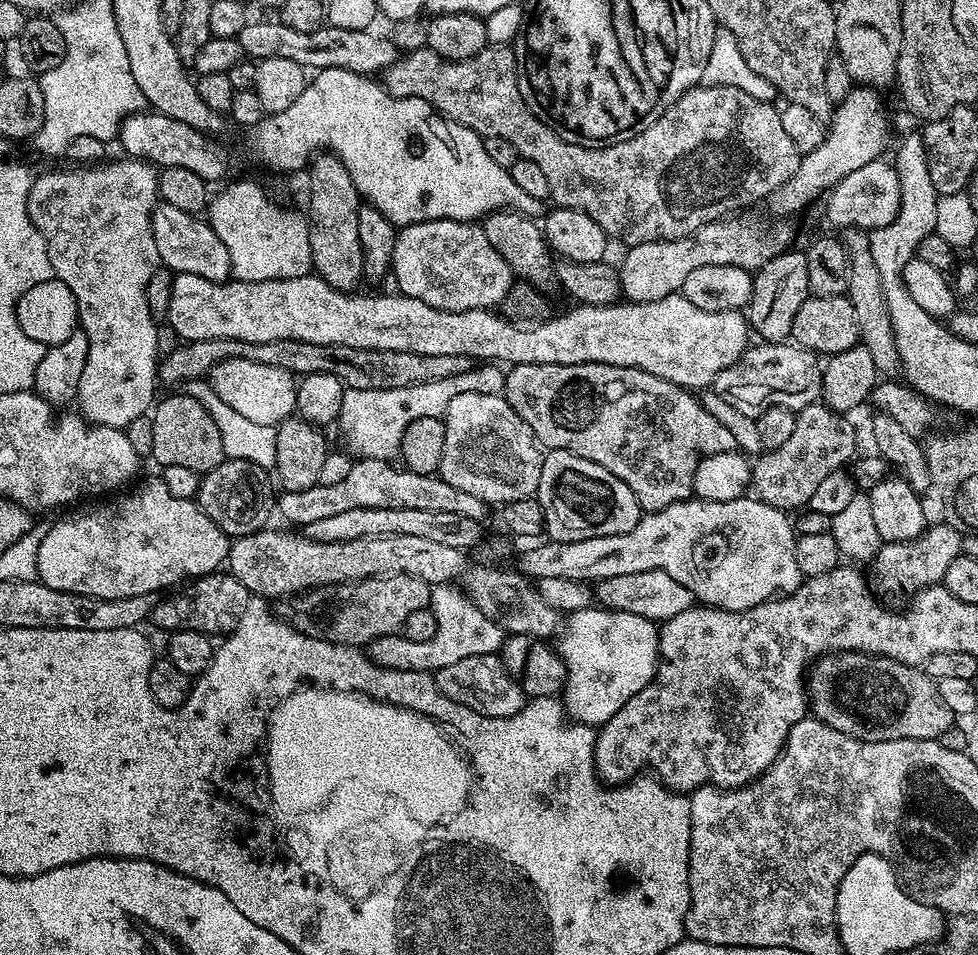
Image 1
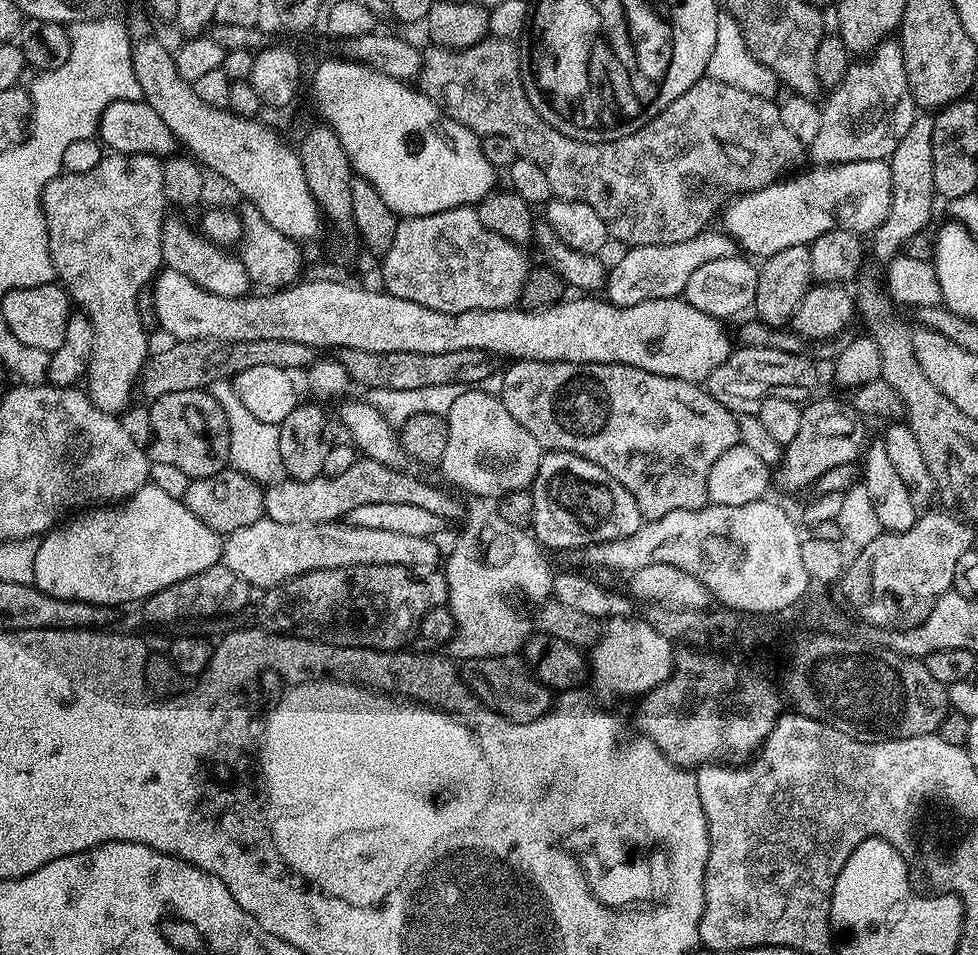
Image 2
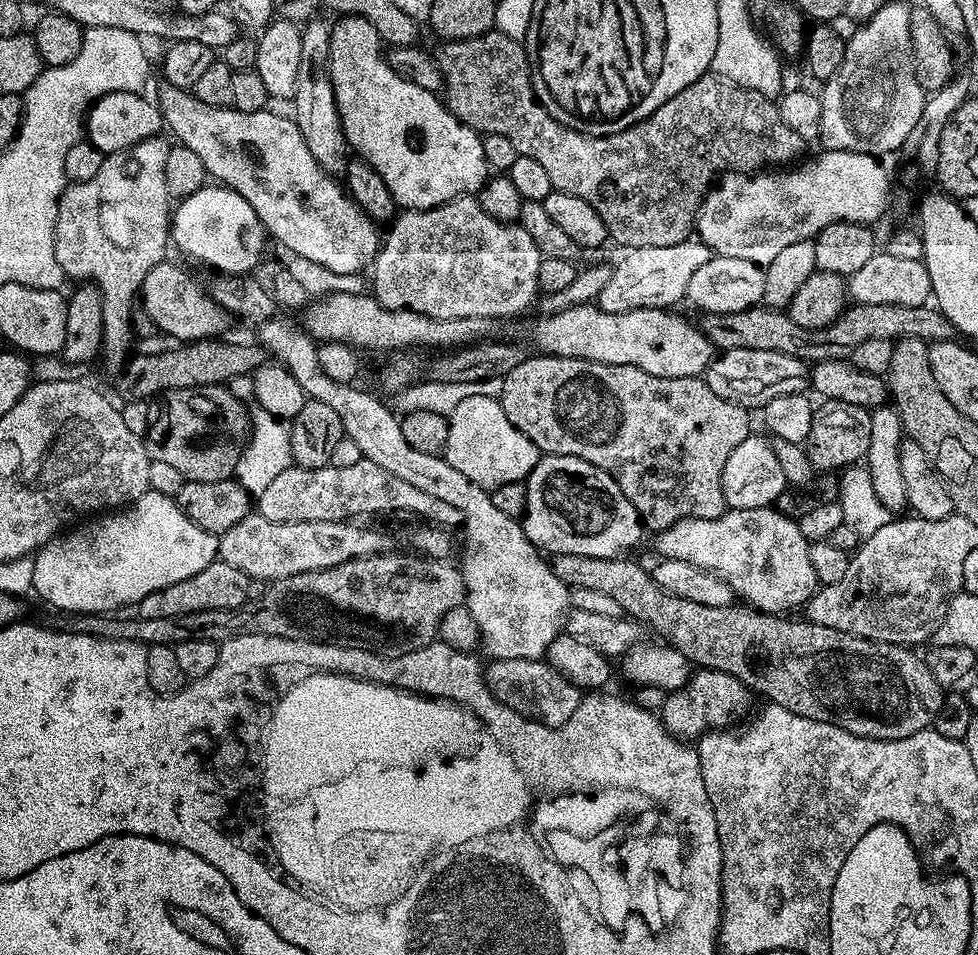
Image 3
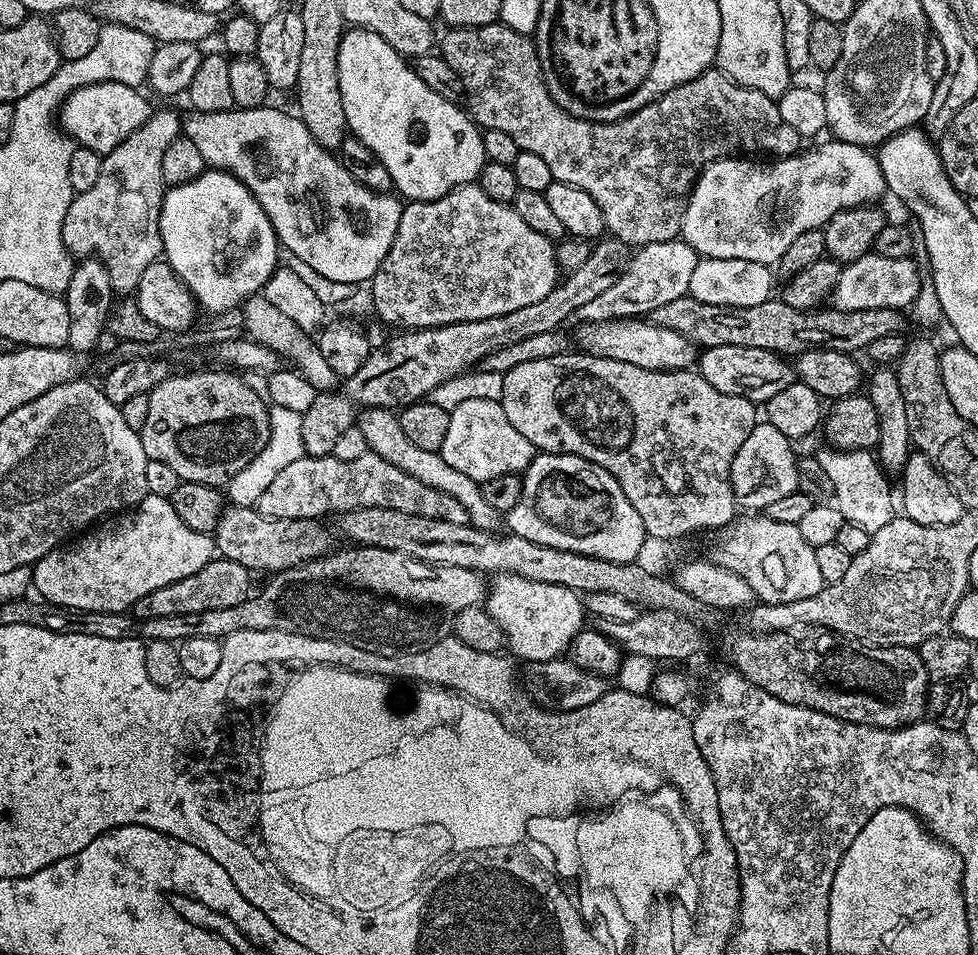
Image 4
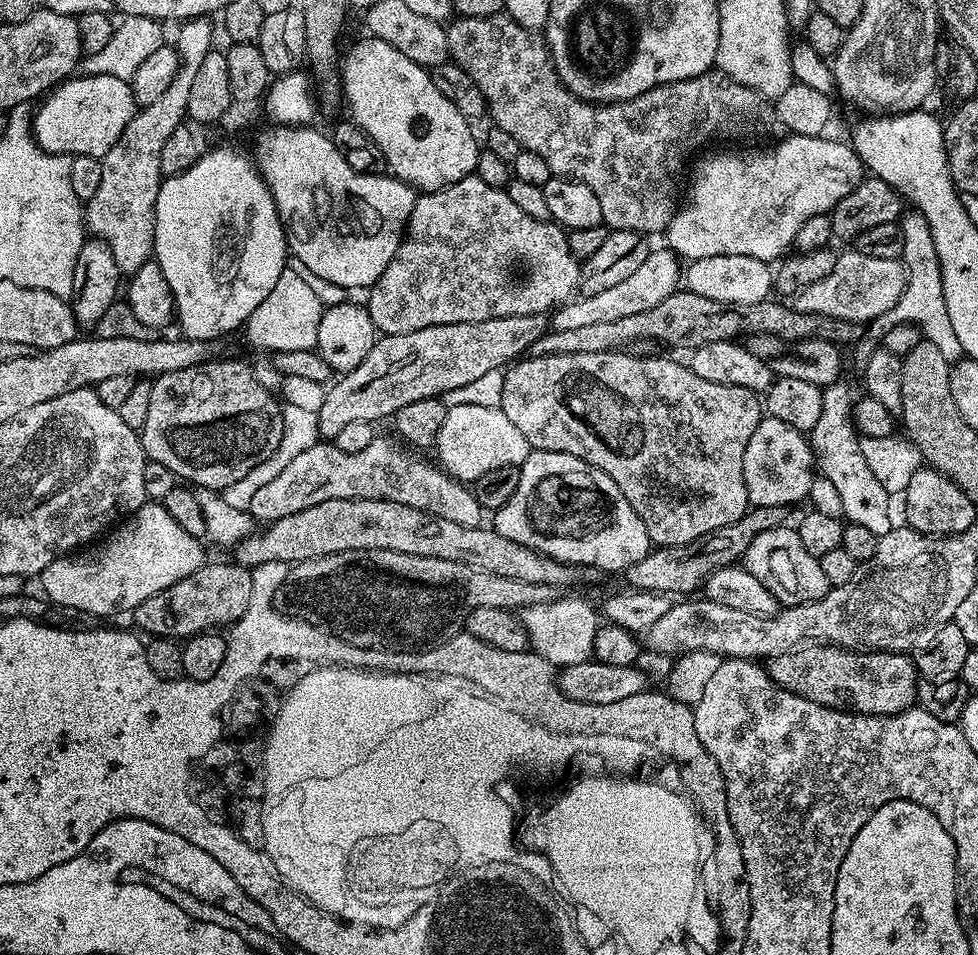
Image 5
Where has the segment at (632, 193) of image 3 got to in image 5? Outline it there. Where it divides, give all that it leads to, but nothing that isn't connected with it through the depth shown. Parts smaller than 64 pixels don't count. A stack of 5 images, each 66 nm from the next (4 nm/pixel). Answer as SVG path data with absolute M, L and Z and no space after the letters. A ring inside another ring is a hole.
M507 14L499 16L460 16L453 19L447 25L448 30L448 53L452 63L461 67L477 84L478 89L484 95L487 104L487 111L492 116L491 123L497 128L506 130L506 134L514 134L514 139L520 144L525 152L538 154L546 166L550 166L553 176L564 176L567 180L577 180L586 182L590 190L594 190L594 195L598 197L598 202L602 202L602 218L604 224L612 230L634 230L645 234L652 232L663 233L668 224L675 218L678 209L676 195L680 192L680 175L684 172L684 163L688 160L688 155L695 148L700 148L703 144L708 144L717 136L720 140L756 140L759 136L772 136L775 132L781 131L780 120L776 116L776 109L763 96L759 96L754 90L742 86L738 82L730 79L725 72L719 70L709 70L695 76L689 80L679 80L669 84L660 84L657 88L646 90L646 94L638 94L632 100L623 100L621 104L594 104L586 100L580 100L570 89L560 80L560 75L556 73L556 68L552 65L552 56L548 53L548 42L540 32L526 30L526 26L520 26L514 22Z

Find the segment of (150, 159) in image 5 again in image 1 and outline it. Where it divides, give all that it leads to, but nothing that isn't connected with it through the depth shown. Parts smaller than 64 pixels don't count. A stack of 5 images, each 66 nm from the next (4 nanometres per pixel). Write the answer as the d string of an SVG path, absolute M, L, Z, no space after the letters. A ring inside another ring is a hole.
M123 158L124 160L116 160L113 164L108 164L109 162L103 163L101 166L84 166L77 170L72 170L76 172L44 172L35 177L30 186L30 198L28 199L28 213L30 214L30 222L34 222L34 226L40 233L44 235L44 241L46 242L46 250L50 254L50 266L52 267L52 275L55 279L66 282L66 286L70 286L70 290L74 294L76 299L76 314L78 317L79 327L86 334L88 339L88 353L86 354L86 366L82 369L82 382L78 382L78 390L76 391L75 403L80 404L78 407L79 415L83 416L89 424L93 426L106 426L107 428L118 428L124 430L127 428L128 424L134 422L139 416L145 415L153 407L154 401L157 399L156 396L156 386L158 387L158 353L160 352L160 347L158 346L158 321L151 316L150 306L147 305L147 286L150 283L151 275L154 274L156 268L161 267L160 259L158 258L158 246L154 246L154 234L152 233L152 210L156 207L158 203L158 193L156 191L156 177L158 175L157 169L153 165L149 164L146 160L133 160L131 158Z

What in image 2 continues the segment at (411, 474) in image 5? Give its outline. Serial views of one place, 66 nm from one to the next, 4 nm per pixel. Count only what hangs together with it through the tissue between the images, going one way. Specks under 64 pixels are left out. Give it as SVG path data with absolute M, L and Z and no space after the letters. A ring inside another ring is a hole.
M358 458L354 466L350 466L350 470L337 476L321 474L312 480L284 478L284 481L281 479L273 483L265 491L264 515L280 523L328 524L332 521L343 521L350 510L355 510L358 506L367 506L370 502L402 502L419 506L438 514L445 522L452 522L459 516L461 519L465 515L465 505L459 504L450 493L408 475L407 471L399 472L390 466L382 466L382 462Z

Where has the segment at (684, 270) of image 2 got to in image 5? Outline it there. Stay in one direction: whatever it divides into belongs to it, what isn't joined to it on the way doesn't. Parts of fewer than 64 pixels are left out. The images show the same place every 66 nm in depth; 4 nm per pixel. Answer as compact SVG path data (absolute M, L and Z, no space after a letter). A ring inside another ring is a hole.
M668 246L649 251L646 262L629 274L622 282L601 290L599 294L581 295L560 305L550 316L551 330L574 330L581 326L591 326L598 322L614 322L618 318L627 318L629 314L638 314L642 310L650 310L650 306L658 306L658 302L666 302L682 284L682 260Z

